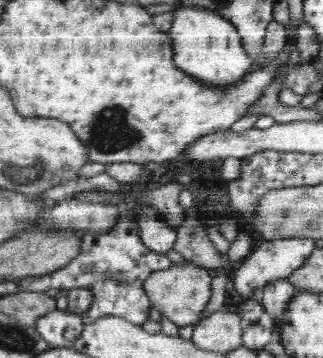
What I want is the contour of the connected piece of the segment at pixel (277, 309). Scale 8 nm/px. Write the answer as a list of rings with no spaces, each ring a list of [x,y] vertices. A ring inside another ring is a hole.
[[[277,279],[277,281],[264,287],[259,301],[271,317],[273,322],[272,331],[276,331],[276,324],[279,323],[280,316],[283,315],[296,293],[296,287],[291,285],[288,279]]]

